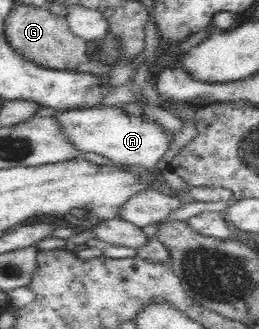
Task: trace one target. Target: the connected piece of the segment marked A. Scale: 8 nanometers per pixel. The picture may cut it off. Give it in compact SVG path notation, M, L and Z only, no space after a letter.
M101 105L98 107L88 107L83 109L66 109L53 116L59 126L63 128L63 134L81 153L94 152L100 156L106 156L114 165L139 166L145 170L155 170L156 163L168 150L173 141L174 134L164 132L157 122L143 117L138 117L127 113L122 107L115 105Z

